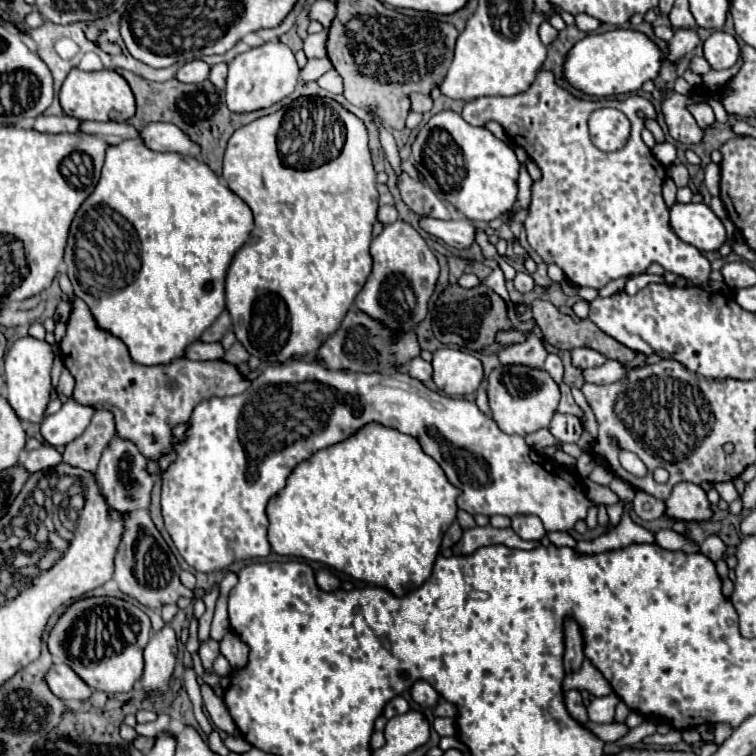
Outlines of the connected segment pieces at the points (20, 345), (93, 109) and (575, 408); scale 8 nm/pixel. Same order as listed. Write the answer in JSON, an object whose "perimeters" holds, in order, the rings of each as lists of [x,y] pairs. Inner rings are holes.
{"perimeters":[[[[24,336],[16,340],[10,350],[6,352],[6,386],[8,386],[8,402],[16,410],[18,418],[30,420],[30,422],[40,422],[44,418],[44,410],[50,402],[50,370],[54,364],[54,358],[60,354],[58,344],[48,344],[46,340],[38,340],[32,336]]],[[[72,68],[60,90],[60,104],[64,108],[64,114],[74,116],[78,120],[126,122],[136,112],[136,100],[128,82],[114,70],[84,72],[84,70]]],[[[564,382],[559,384],[560,392],[561,392],[561,398],[560,398],[560,404],[558,404],[557,411],[558,412],[568,412],[568,414],[574,414],[574,416],[578,416],[578,418],[581,420],[582,425],[583,423],[583,412],[580,410],[580,407],[576,404],[571,388],[565,384]]]]}

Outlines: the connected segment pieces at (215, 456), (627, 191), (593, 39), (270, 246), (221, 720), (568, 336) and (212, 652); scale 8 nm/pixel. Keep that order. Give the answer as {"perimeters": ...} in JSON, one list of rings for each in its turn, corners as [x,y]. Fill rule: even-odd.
{"perimeters":[[[[290,362],[266,368],[246,392],[228,398],[210,398],[198,404],[190,416],[188,440],[176,446],[176,462],[162,474],[162,516],[180,556],[200,572],[228,568],[236,560],[264,558],[270,554],[266,538],[268,518],[266,504],[278,494],[292,468],[310,458],[314,452],[346,440],[368,422],[378,422],[414,436],[424,452],[432,456],[448,480],[462,490],[458,506],[466,512],[486,516],[534,514],[548,532],[574,528],[576,520],[584,520],[590,500],[582,490],[582,480],[574,470],[558,466],[548,458],[540,458],[522,436],[504,434],[496,422],[482,414],[474,402],[464,398],[442,396],[426,388],[420,380],[404,372],[396,374],[350,374],[334,372],[318,362]]],[[[548,70],[538,72],[534,84],[526,92],[514,96],[492,96],[492,98],[476,98],[468,102],[462,110],[462,118],[472,126],[484,126],[488,120],[496,120],[506,130],[506,136],[522,146],[528,156],[540,166],[542,180],[532,184],[532,202],[528,208],[528,216],[524,222],[528,244],[538,252],[538,256],[546,264],[558,264],[566,278],[570,278],[576,286],[604,288],[610,280],[630,274],[642,274],[650,264],[660,264],[664,270],[680,274],[696,284],[704,284],[710,278],[710,262],[702,256],[702,252],[686,242],[682,242],[668,224],[668,208],[662,198],[662,182],[666,178],[666,166],[656,160],[652,150],[640,138],[644,128],[644,120],[636,114],[644,110],[648,118],[656,118],[656,110],[650,100],[642,96],[628,96],[624,100],[614,102],[586,102],[570,92],[562,90],[554,84],[554,76]],[[612,106],[624,112],[632,124],[632,134],[628,144],[616,152],[602,152],[594,148],[588,138],[588,116],[596,108]]],[[[610,30],[602,34],[588,34],[578,40],[562,66],[564,80],[590,96],[614,96],[636,92],[646,80],[654,80],[662,68],[660,48],[642,32],[636,30]]],[[[300,96],[288,106],[276,110],[274,114],[256,118],[254,122],[238,128],[232,138],[228,140],[226,154],[224,154],[224,172],[222,172],[228,188],[238,194],[254,214],[254,230],[250,234],[250,242],[246,242],[238,254],[234,256],[228,276],[226,276],[226,308],[232,316],[236,340],[244,344],[244,348],[260,358],[262,362],[286,362],[294,354],[310,354],[320,348],[320,344],[338,330],[342,318],[352,308],[356,294],[362,290],[370,270],[372,270],[372,256],[370,256],[370,242],[372,242],[372,226],[376,222],[378,210],[378,190],[376,190],[376,172],[372,166],[372,156],[368,148],[368,130],[364,122],[348,112],[342,104],[332,98],[322,96]]],[[[202,684],[200,688],[202,688],[202,696],[204,696],[204,708],[206,708],[208,714],[210,714],[212,724],[214,724],[218,730],[224,730],[224,732],[228,732],[228,734],[232,734],[232,736],[240,736],[240,734],[236,732],[236,724],[234,724],[234,720],[232,720],[232,716],[230,716],[230,712],[228,712],[224,700],[218,698],[218,696],[214,696],[214,692],[212,692],[212,688],[210,688],[208,684]]],[[[536,300],[534,306],[532,306],[532,314],[534,314],[536,322],[540,324],[540,328],[542,328],[544,336],[546,336],[546,340],[548,340],[552,346],[560,348],[560,350],[572,350],[572,348],[588,346],[588,348],[592,348],[592,350],[604,354],[606,358],[618,360],[618,362],[622,362],[622,364],[628,364],[628,362],[632,362],[632,360],[636,358],[636,352],[634,352],[634,350],[626,348],[624,344],[618,344],[612,336],[604,334],[592,320],[574,320],[572,316],[558,312],[558,308],[556,308],[552,302]]],[[[206,640],[202,646],[200,646],[200,650],[198,650],[198,654],[200,654],[200,660],[202,660],[202,666],[204,666],[204,672],[208,672],[208,674],[212,674],[212,662],[216,660],[216,656],[220,654],[220,644],[216,642],[216,640]]]]}

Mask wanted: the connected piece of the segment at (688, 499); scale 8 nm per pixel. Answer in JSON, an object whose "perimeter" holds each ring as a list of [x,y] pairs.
{"perimeter":[[[680,482],[666,500],[666,516],[676,520],[704,522],[712,518],[712,508],[706,492],[698,484]]]}

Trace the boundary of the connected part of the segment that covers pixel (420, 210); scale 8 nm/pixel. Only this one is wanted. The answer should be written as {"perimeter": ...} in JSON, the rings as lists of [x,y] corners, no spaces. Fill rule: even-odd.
{"perimeter":[[[402,174],[400,176],[400,196],[404,200],[404,204],[414,210],[418,216],[434,216],[434,218],[442,218],[442,220],[448,220],[450,218],[450,212],[448,208],[442,204],[442,200],[438,200],[438,196],[424,184],[412,180],[410,176]]]}

